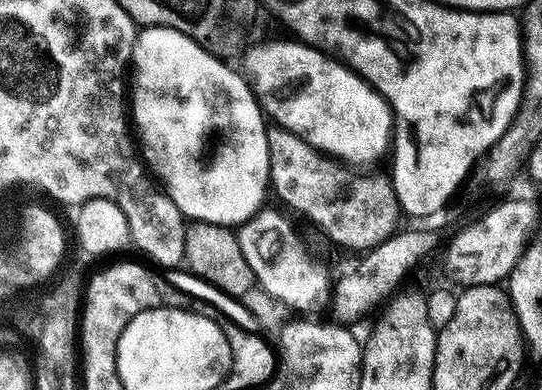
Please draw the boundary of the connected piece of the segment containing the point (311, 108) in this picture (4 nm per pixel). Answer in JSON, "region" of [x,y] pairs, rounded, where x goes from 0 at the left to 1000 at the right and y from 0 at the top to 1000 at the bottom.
{"region":[[[533,103],[541,108],[474,108],[450,131],[448,151],[452,149],[452,179],[448,177],[450,197],[456,203],[461,221],[467,226],[467,244],[474,249],[474,262],[483,277],[483,285],[509,321],[518,323],[524,333],[535,333],[544,349],[552,349],[566,369],[574,369],[583,385],[594,395],[605,395],[611,405],[620,405],[638,421],[666,421],[659,415],[696,415],[703,403],[712,403],[714,387],[721,374],[721,346],[729,331],[729,305],[725,285],[720,282],[716,262],[705,241],[688,228],[672,200],[666,200],[657,185],[646,179],[635,159],[609,149],[596,131],[585,128],[579,118],[570,118],[554,103]]]}

